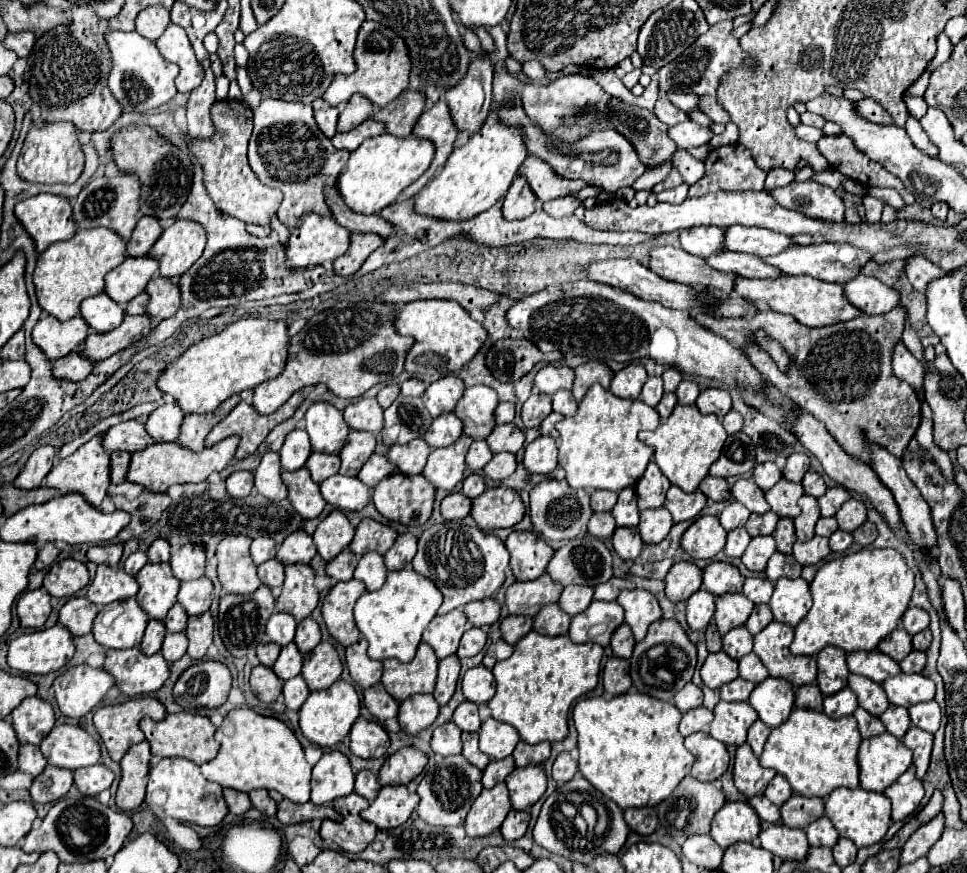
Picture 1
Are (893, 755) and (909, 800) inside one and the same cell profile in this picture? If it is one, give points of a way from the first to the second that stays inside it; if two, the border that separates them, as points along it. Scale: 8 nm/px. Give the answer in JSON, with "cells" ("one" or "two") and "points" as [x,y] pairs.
{"cells":"two","points":[[884,792],[893,783],[896,783],[897,779],[900,779],[901,775],[912,764]]}

